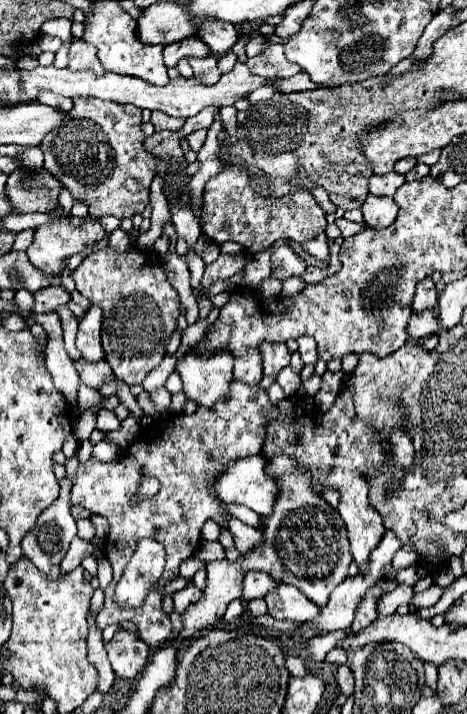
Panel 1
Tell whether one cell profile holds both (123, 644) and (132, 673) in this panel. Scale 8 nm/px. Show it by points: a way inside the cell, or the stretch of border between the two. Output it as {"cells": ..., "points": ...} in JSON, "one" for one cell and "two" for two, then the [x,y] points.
{"cells":"one","points":[[129,670]]}

